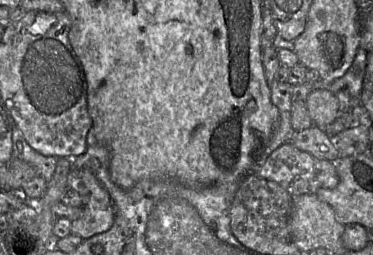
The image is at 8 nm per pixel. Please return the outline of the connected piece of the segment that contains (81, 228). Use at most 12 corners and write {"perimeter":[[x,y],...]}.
{"perimeter":[[72,168],[69,188],[84,200],[71,233],[106,232],[115,219],[109,192],[89,168]]}

